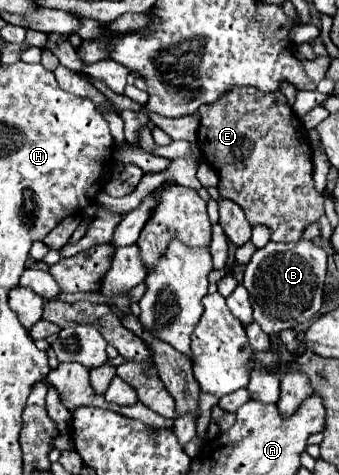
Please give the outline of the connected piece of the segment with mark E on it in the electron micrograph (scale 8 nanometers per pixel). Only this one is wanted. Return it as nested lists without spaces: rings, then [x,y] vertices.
[[[233,86],[213,104],[203,104],[199,108],[199,116],[201,126],[197,130],[197,146],[201,148],[203,160],[217,170],[221,178],[217,186],[221,196],[237,202],[251,224],[269,226],[273,230],[271,240],[299,240],[301,232],[323,214],[323,196],[317,194],[313,186],[313,154],[307,130],[289,108],[283,92],[261,92],[255,86]]]

